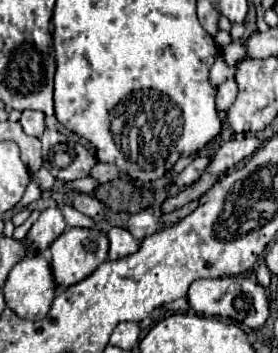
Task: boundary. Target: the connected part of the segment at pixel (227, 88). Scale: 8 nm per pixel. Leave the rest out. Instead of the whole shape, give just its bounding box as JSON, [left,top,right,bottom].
[216,79,238,111]

